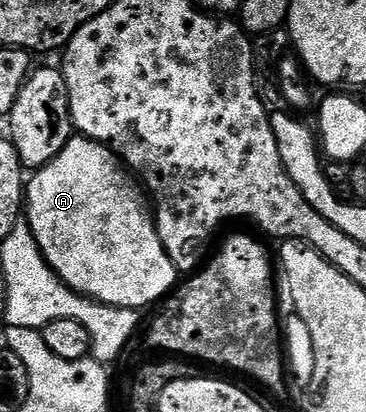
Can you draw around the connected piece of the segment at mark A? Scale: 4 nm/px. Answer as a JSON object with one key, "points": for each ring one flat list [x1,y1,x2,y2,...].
{"points":[[73,134,62,153,33,175,26,183,26,222,44,260,71,291,113,309,159,304,177,286,178,272,156,231,149,204,111,147]]}

